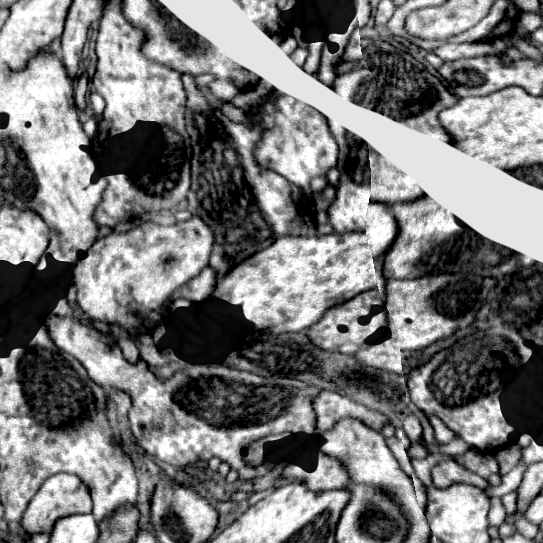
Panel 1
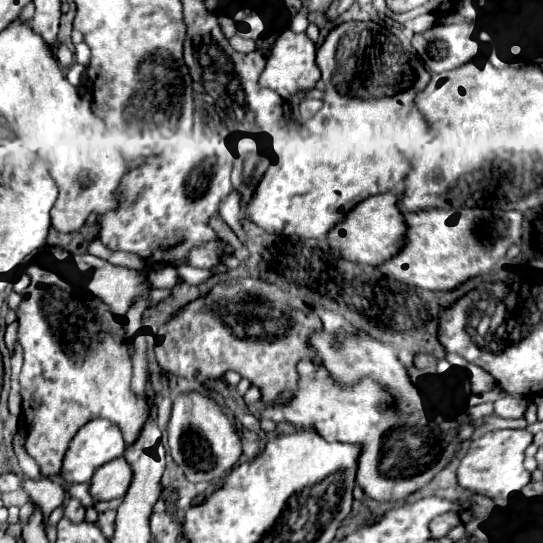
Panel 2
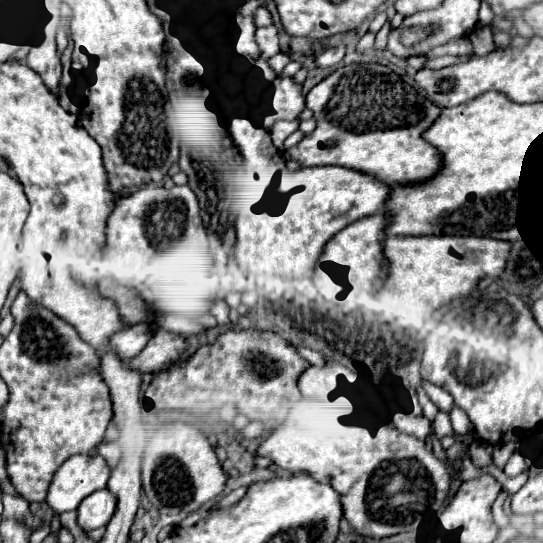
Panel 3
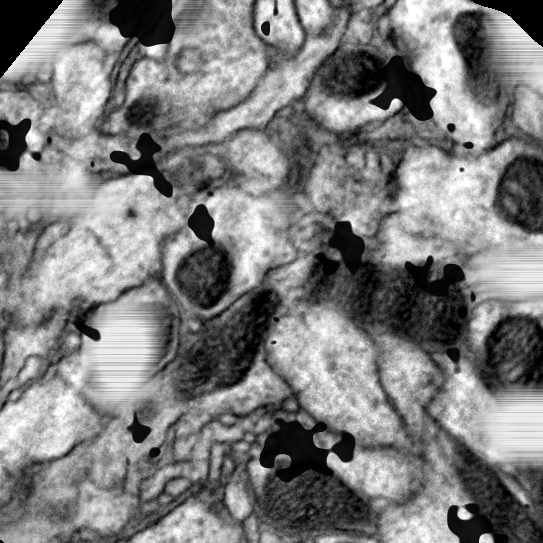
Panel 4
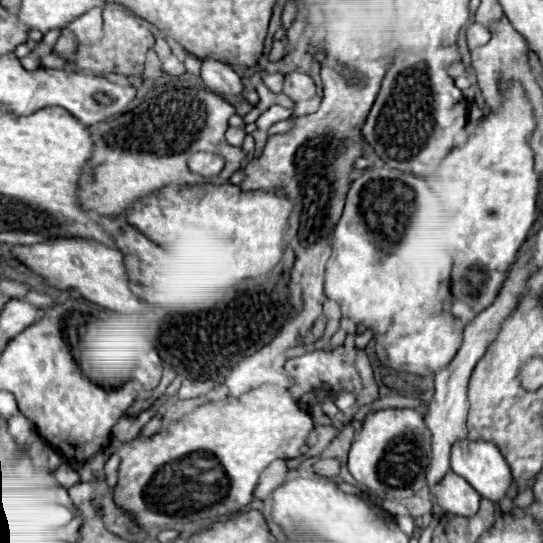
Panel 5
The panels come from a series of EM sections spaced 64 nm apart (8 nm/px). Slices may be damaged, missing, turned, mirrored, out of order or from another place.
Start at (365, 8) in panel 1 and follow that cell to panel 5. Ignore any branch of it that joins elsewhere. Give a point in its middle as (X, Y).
(215, 74)

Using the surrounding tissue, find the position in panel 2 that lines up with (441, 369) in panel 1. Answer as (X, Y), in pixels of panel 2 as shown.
(479, 313)

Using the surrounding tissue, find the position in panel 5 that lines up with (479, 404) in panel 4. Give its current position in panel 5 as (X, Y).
(100, 288)

